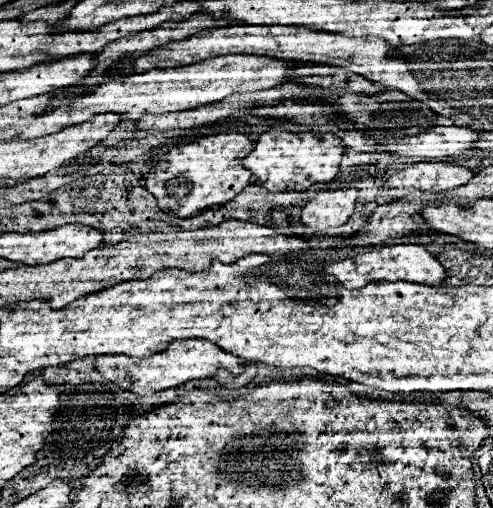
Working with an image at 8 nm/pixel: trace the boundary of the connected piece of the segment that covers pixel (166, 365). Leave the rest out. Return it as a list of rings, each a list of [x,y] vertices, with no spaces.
[[[184,339],[184,341],[172,341],[172,345],[168,349],[154,353],[146,359],[134,359],[134,357],[126,357],[126,355],[100,355],[94,359],[94,367],[110,383],[114,383],[126,391],[132,391],[138,395],[152,395],[156,391],[178,387],[192,379],[214,377],[218,367],[226,367],[234,375],[238,375],[244,369],[244,361],[240,357],[220,349],[218,345],[214,345],[208,339]]]

